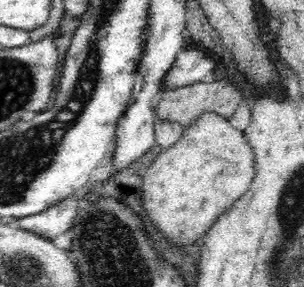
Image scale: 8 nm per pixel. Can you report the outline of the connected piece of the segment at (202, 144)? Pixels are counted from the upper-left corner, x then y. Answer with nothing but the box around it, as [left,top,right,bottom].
[143,109,256,245]

